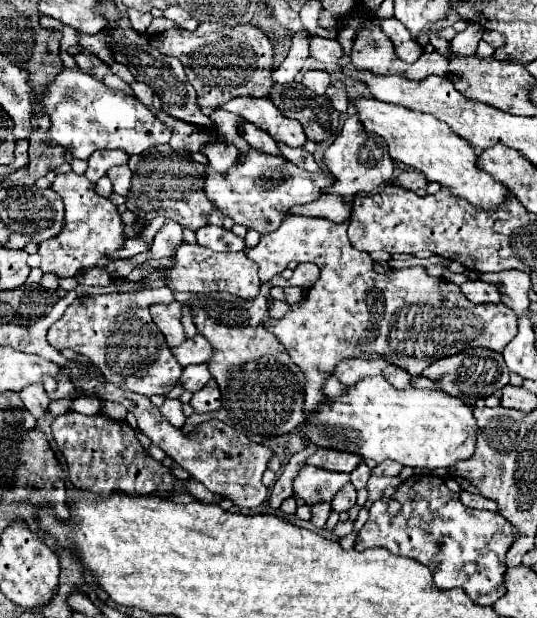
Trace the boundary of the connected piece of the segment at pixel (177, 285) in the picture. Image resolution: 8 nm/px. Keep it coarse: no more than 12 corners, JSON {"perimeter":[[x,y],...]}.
{"perimeter":[[182,243],[166,269],[172,291],[254,299],[258,265],[240,253]]}

